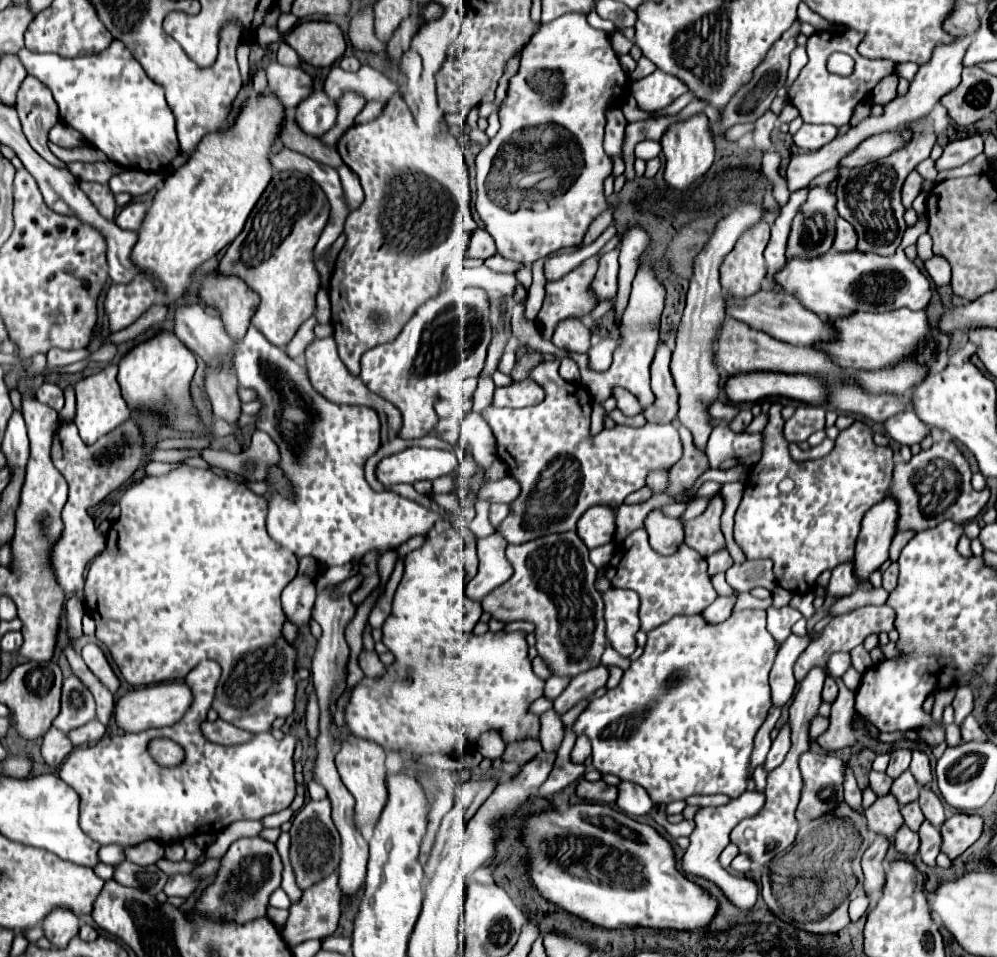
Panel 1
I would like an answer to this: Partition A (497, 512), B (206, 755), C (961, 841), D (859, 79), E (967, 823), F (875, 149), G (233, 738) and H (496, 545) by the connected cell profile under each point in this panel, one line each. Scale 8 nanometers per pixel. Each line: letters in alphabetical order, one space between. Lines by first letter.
A
B
C E
D
F
G
H

